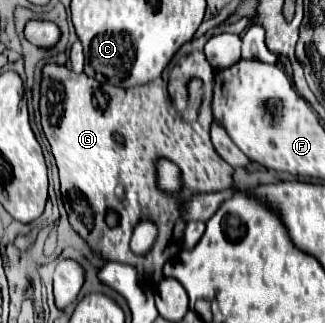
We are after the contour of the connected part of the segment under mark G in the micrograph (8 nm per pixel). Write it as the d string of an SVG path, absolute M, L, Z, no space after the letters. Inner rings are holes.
M204 55L194 61L200 61L194 77L204 83L204 99L198 115L190 121L178 113L170 113L170 97L162 79L148 85L122 89L102 85L86 73L78 75L64 65L48 63L42 69L42 129L56 157L70 225L96 253L108 261L134 265L142 283L150 281L152 285L158 285L164 263L178 255L182 243L182 237L176 235L176 225L180 219L176 201L156 189L156 159L166 157L176 161L176 165L182 169L182 179L192 193L212 193L232 187L234 169L216 153L210 141L214 69L208 65ZM106 211L116 211L120 217L114 229L110 229L104 221ZM144 217L156 221L160 231L160 249L150 249L144 257L140 257L130 251L130 237L136 221L144 221Z

